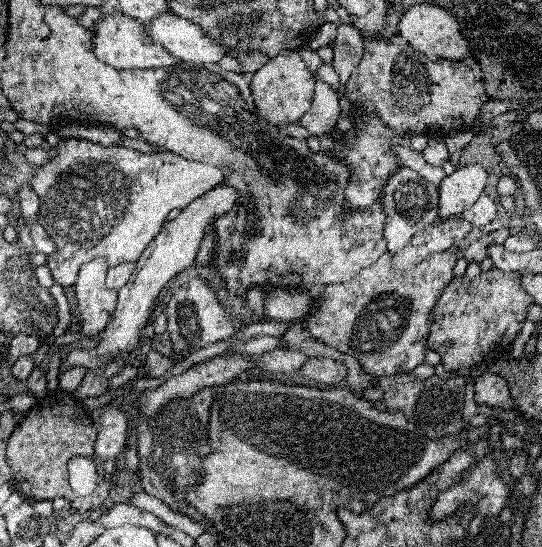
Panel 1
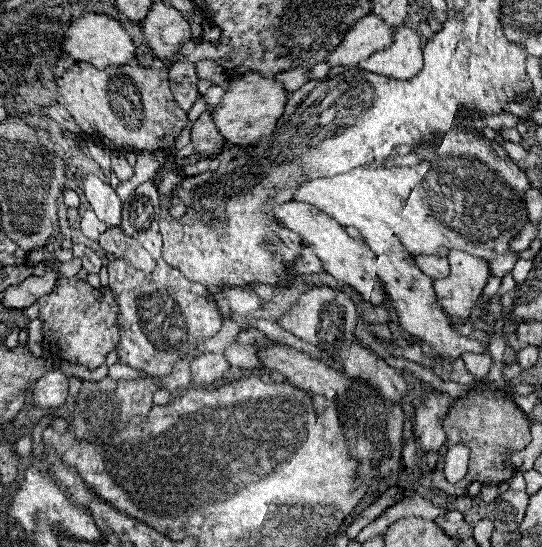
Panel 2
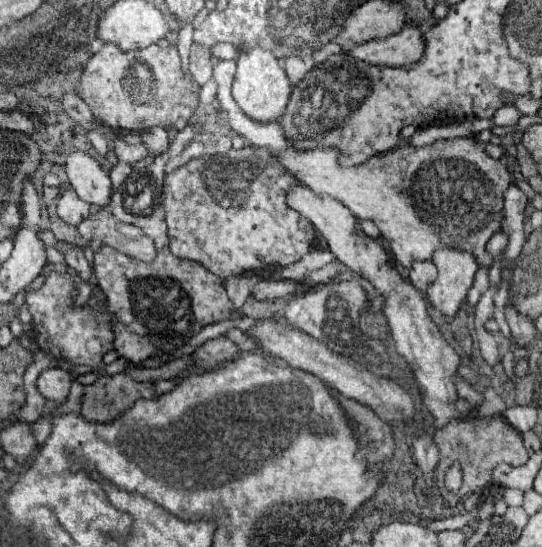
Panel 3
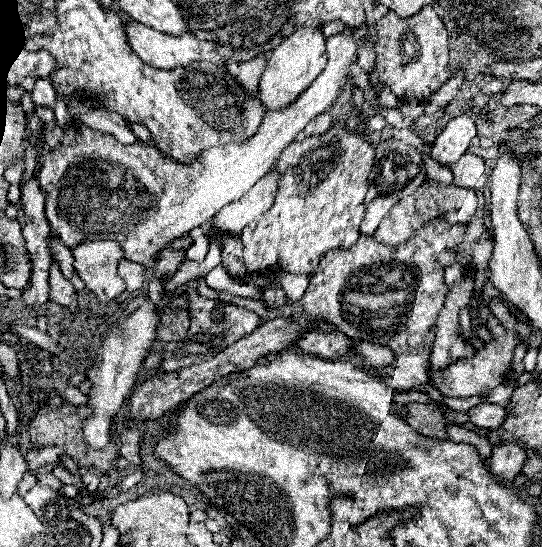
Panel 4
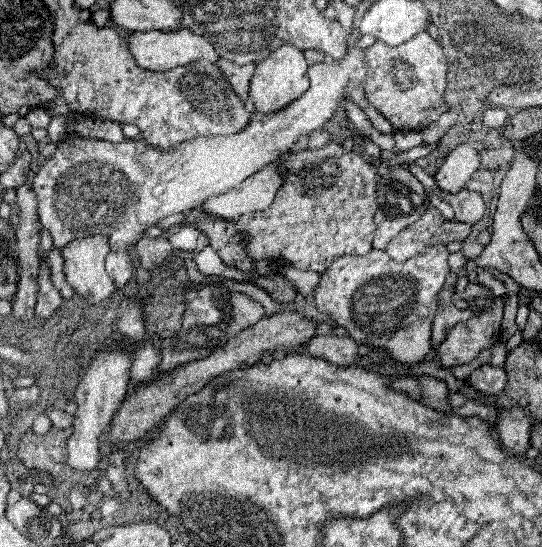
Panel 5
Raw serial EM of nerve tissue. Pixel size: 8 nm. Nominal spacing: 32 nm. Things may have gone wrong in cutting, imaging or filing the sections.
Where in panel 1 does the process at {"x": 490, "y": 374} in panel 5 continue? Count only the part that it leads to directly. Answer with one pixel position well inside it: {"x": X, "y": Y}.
{"x": 489, "y": 389}

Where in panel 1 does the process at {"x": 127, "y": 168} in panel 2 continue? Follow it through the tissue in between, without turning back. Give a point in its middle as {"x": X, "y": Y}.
{"x": 436, "y": 155}

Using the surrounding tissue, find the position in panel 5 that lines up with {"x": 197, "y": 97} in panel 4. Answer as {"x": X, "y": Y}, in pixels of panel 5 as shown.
{"x": 192, "y": 92}

